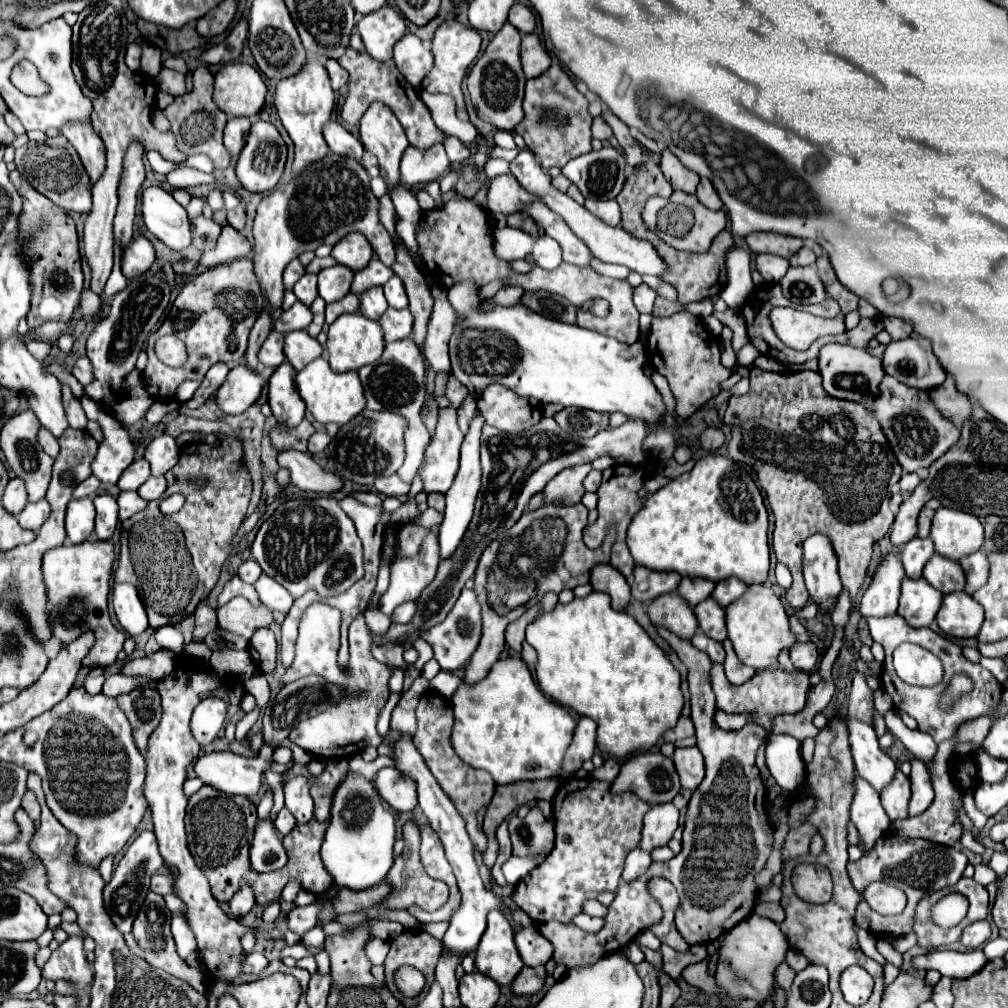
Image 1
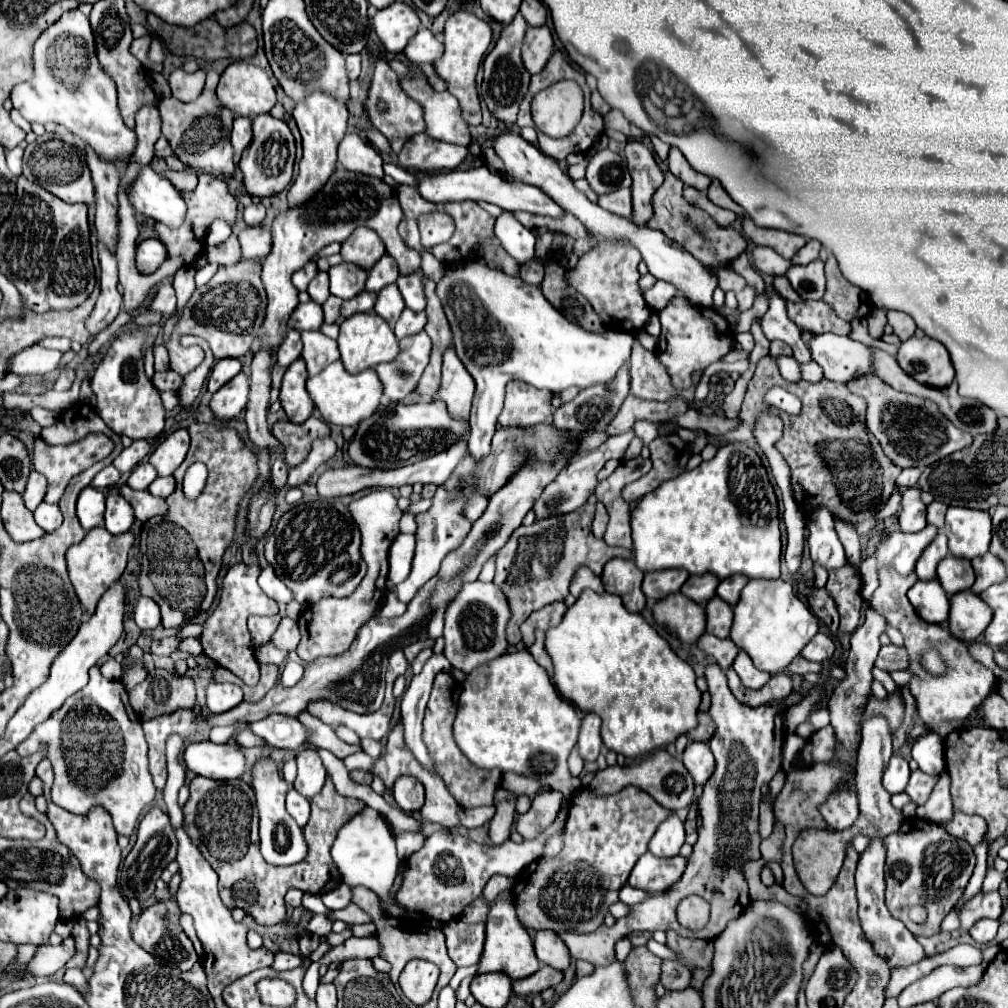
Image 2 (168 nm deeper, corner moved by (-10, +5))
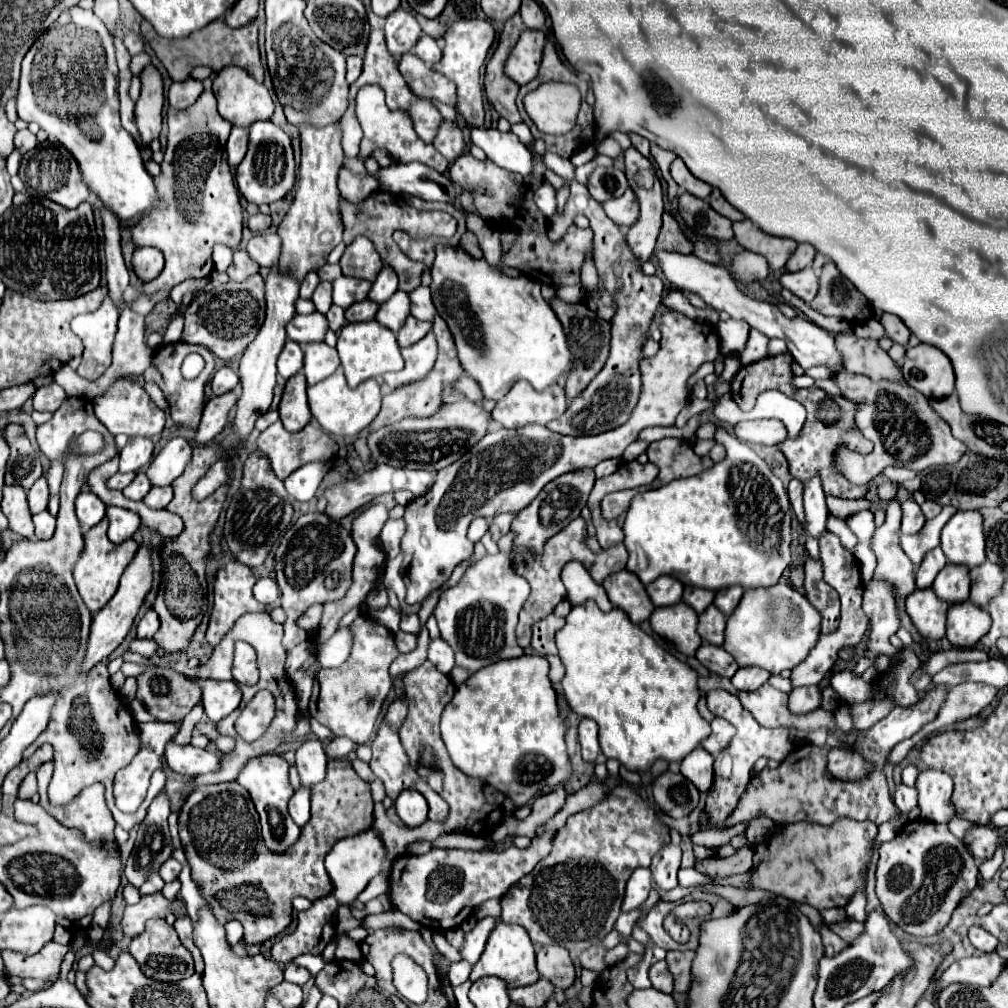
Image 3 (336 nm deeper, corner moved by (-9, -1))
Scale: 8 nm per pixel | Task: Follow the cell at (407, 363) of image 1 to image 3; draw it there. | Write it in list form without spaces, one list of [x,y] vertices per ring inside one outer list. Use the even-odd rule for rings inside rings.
[[[433,331],[427,333],[419,343],[407,347],[407,349],[401,349],[401,355],[405,359],[403,371],[383,375],[385,383],[391,389],[397,389],[397,387],[407,385],[411,381],[419,381],[433,369],[433,363],[437,357],[437,341],[435,341]]]

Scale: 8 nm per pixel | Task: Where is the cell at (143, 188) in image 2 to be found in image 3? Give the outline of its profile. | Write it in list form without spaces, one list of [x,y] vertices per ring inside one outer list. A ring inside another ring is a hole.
[[[71,7],[59,15],[59,19],[47,29],[37,43],[27,51],[23,59],[23,73],[19,83],[17,113],[23,121],[39,123],[41,129],[57,137],[57,141],[75,157],[79,163],[81,177],[85,185],[103,201],[103,205],[119,219],[127,221],[137,215],[149,213],[157,207],[159,197],[155,191],[153,177],[143,167],[143,159],[133,137],[123,131],[119,121],[119,95],[117,95],[117,75],[115,75],[115,49],[113,37],[105,29],[103,21],[93,13],[81,7]]]

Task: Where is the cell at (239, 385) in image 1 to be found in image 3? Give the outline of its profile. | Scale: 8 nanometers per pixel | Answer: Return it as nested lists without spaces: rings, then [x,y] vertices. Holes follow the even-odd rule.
[[[229,391],[219,397],[211,397],[207,401],[207,405],[203,409],[201,423],[197,427],[197,435],[195,435],[197,445],[207,445],[227,425],[229,411],[235,407],[235,403],[237,403],[235,391]]]

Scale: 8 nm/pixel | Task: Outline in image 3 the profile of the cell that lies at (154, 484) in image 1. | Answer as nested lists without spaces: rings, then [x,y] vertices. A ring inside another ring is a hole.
[[[151,487],[151,491],[145,495],[143,503],[149,505],[151,509],[165,509],[167,503],[173,497],[173,489],[171,487]]]

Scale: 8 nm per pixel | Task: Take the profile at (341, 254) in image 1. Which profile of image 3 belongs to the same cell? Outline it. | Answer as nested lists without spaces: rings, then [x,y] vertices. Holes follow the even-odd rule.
[[[357,237],[353,243],[345,247],[339,265],[343,269],[343,275],[373,281],[381,271],[383,261],[367,237]]]

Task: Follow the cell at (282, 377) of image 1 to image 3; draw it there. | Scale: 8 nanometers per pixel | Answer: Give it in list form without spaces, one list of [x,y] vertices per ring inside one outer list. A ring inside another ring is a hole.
[[[303,373],[293,375],[285,385],[279,403],[279,419],[287,431],[301,431],[311,421],[311,411],[305,391],[307,391],[307,383]]]

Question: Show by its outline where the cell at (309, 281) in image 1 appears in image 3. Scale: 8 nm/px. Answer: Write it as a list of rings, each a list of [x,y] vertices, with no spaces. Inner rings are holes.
[[[321,281],[315,289],[315,295],[313,295],[313,303],[317,307],[319,313],[327,313],[329,307],[331,307],[331,283],[329,281]]]

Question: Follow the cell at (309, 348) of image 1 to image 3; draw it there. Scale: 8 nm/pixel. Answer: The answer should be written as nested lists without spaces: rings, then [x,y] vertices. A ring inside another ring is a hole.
[[[307,343],[303,349],[305,349],[303,373],[309,385],[315,385],[325,377],[333,375],[341,365],[337,357],[337,349],[331,349],[325,343]]]

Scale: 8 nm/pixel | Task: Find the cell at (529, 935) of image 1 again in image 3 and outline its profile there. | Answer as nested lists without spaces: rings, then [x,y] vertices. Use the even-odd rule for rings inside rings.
[[[557,945],[541,947],[541,951],[537,953],[537,969],[541,977],[549,979],[559,989],[567,989],[575,983],[575,967],[569,951]]]

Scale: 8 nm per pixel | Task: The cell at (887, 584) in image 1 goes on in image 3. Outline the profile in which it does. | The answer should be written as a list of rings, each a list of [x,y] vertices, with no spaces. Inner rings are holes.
[[[943,507],[941,513],[937,517],[933,517],[933,519],[929,519],[919,533],[915,533],[915,535],[903,535],[901,537],[901,547],[903,547],[903,551],[907,553],[907,557],[911,559],[911,563],[915,567],[919,567],[919,563],[925,557],[925,553],[929,553],[933,547],[939,545],[941,529],[945,527],[945,523],[953,515],[955,515],[953,507]]]

